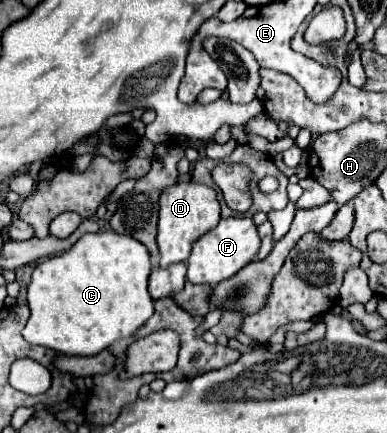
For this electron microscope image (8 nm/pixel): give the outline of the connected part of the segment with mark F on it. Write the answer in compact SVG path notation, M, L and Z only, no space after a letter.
M229 217L221 219L215 229L201 235L191 249L191 255L187 259L187 279L191 283L207 283L217 285L223 279L229 279L235 275L241 267L251 263L259 251L259 235L257 225L249 217Z

